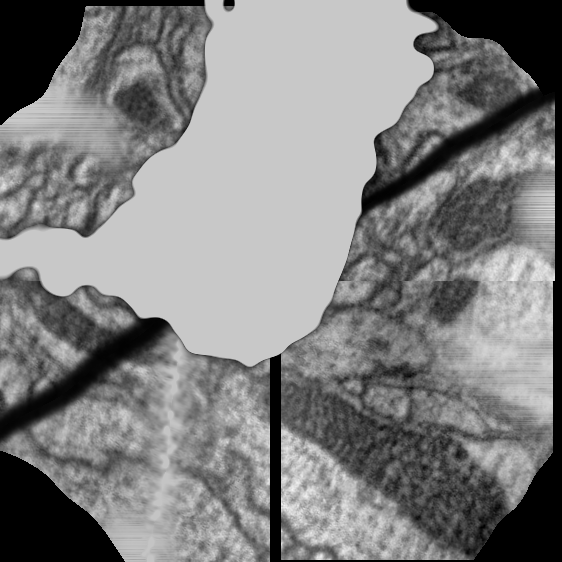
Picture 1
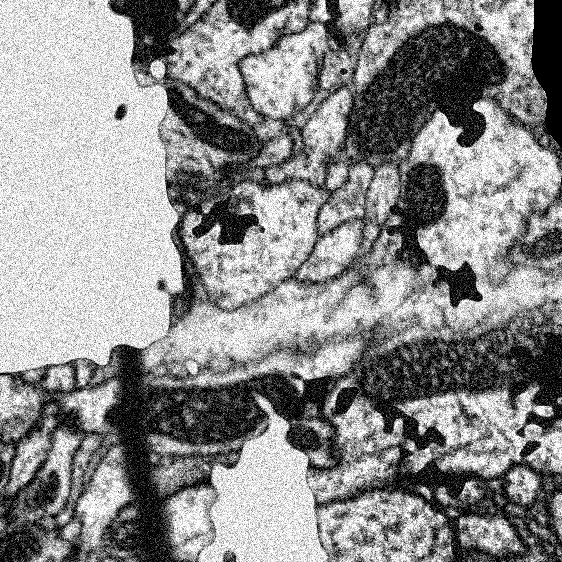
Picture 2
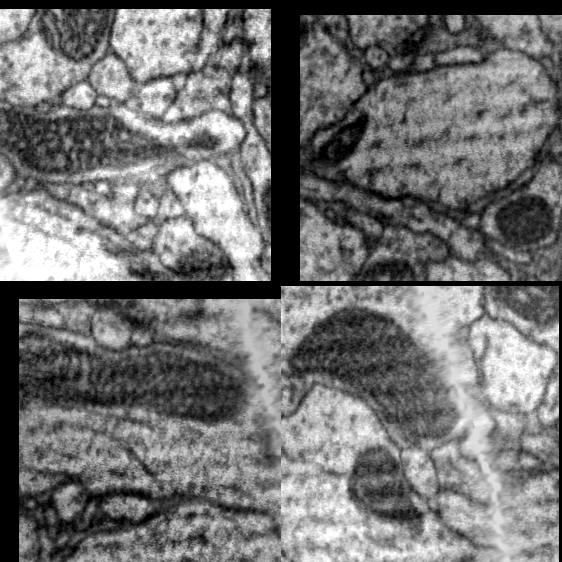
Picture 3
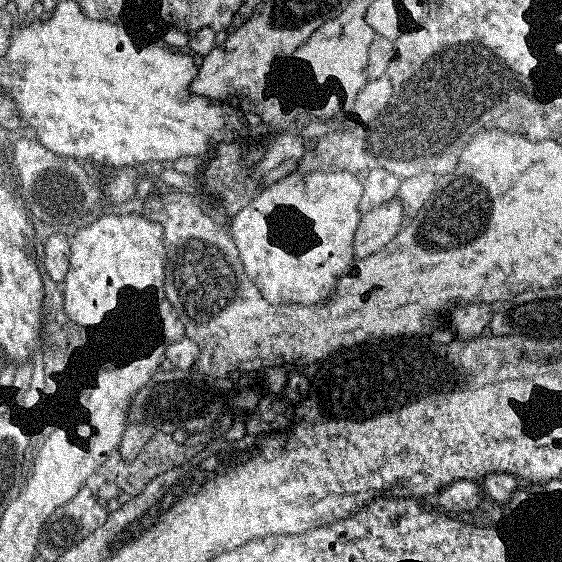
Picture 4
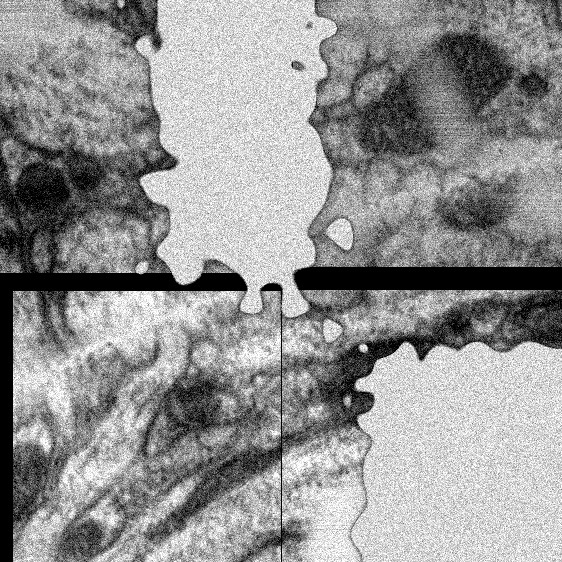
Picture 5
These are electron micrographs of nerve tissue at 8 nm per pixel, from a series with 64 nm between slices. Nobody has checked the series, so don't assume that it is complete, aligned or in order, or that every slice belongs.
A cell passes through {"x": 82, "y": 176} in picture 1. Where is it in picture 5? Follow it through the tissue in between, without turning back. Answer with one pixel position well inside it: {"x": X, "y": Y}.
{"x": 41, "y": 259}

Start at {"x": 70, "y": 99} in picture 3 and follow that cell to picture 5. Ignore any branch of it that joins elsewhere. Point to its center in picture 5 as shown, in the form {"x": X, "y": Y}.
{"x": 205, "y": 353}

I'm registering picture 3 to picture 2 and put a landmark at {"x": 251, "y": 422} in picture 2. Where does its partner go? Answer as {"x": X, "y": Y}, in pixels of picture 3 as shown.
{"x": 20, "y": 158}

